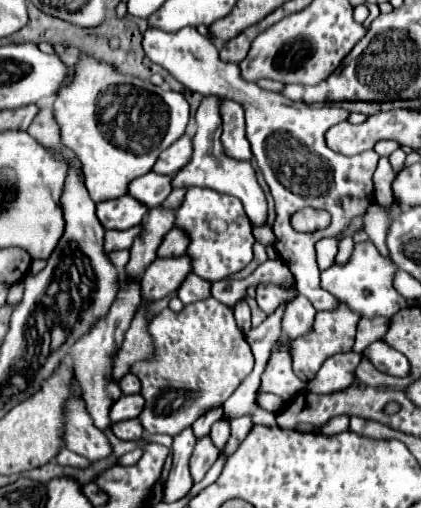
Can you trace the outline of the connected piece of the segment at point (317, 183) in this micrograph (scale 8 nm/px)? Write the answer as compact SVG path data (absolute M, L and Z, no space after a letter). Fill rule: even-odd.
M191 26L177 32L149 28L143 34L143 50L151 62L171 72L171 76L185 88L203 96L215 94L243 104L249 120L247 138L251 142L253 156L275 198L275 250L293 272L297 280L297 292L307 296L315 310L335 310L339 300L321 288L313 246L325 236L341 234L355 216L363 216L365 208L373 202L373 172L377 168L375 150L357 156L343 156L327 146L325 132L331 126L347 120L349 112L337 106L311 108L305 102L294 103L281 94L267 92L253 82L245 82L239 76L239 66L233 62L223 62L217 54L217 46ZM303 206L327 210L331 214L331 224L319 232L295 232L289 220L291 214Z

